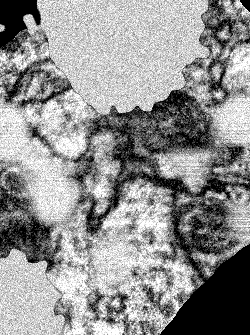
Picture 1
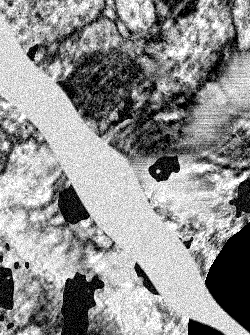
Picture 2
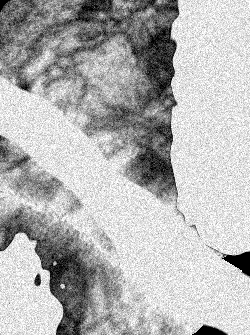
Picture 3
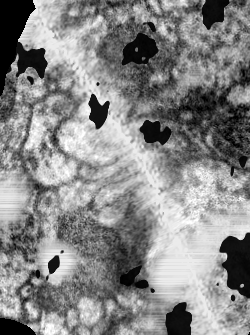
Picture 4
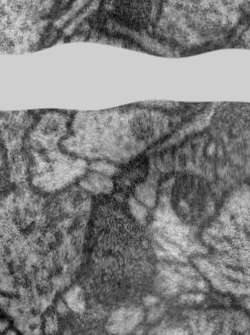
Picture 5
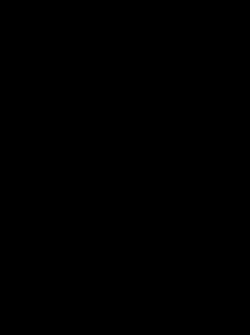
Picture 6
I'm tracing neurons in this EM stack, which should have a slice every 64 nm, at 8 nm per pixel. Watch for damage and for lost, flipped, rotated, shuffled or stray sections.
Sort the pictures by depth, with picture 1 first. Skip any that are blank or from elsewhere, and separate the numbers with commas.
1, 2, 4, 3, 5

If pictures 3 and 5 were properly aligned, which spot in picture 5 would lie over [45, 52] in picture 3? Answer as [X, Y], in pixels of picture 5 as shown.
[33, 156]

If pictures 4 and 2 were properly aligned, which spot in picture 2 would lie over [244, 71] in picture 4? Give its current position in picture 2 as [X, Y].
[211, 70]

